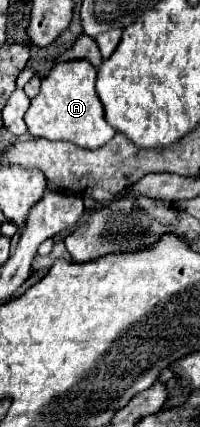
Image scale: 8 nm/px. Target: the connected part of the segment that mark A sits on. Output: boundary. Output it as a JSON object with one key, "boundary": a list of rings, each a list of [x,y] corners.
{"boundary":[[[66,61],[52,67],[52,71],[42,79],[40,93],[32,99],[24,121],[34,137],[44,137],[50,141],[66,139],[86,149],[98,149],[116,135],[116,129],[106,123],[104,107],[94,89],[96,67],[88,61]]]}

